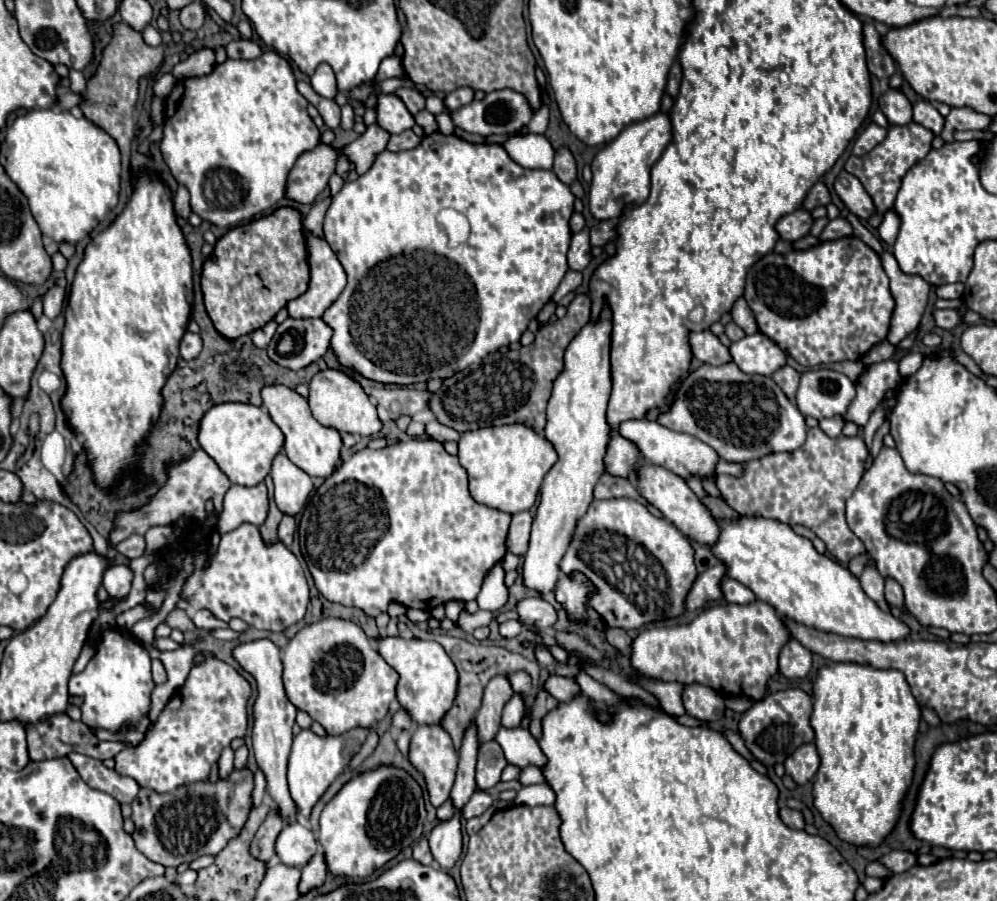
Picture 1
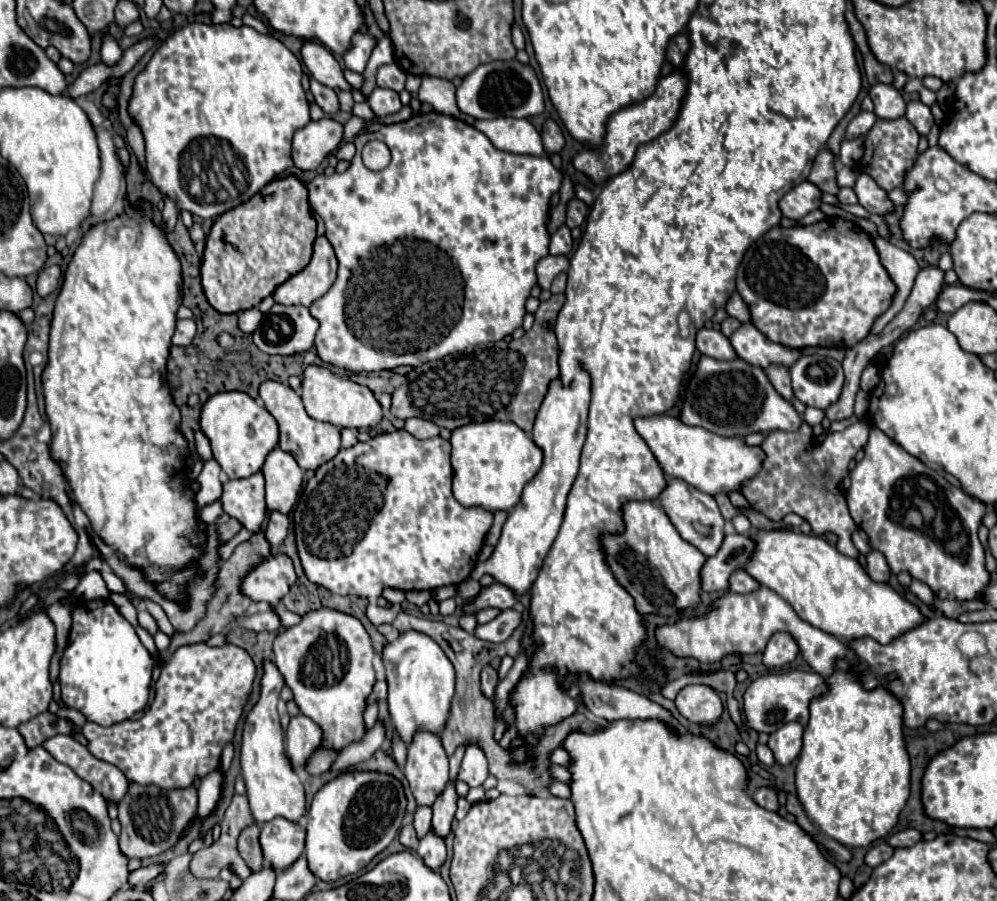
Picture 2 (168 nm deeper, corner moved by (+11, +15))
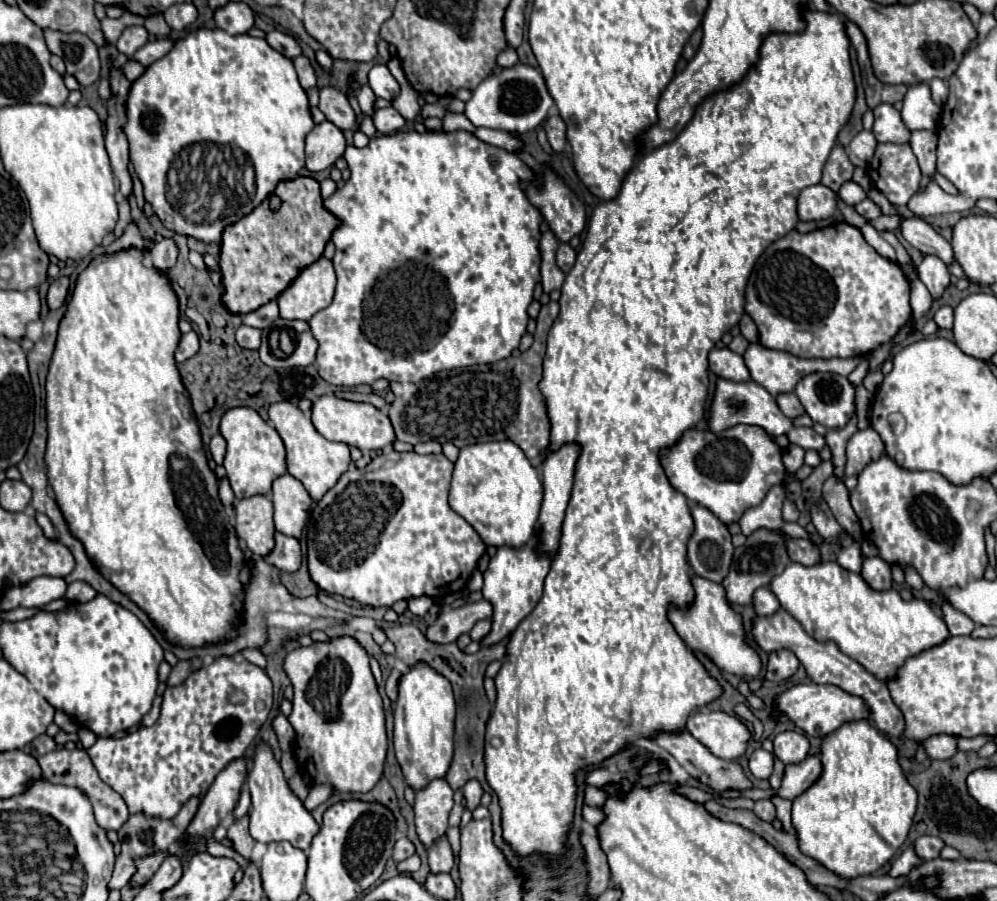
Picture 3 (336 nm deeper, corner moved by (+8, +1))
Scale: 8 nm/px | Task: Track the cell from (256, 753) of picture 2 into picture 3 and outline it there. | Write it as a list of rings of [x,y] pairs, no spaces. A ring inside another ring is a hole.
[[[263,743],[257,747],[255,757],[253,757],[253,767],[249,769],[247,775],[247,785],[251,791],[251,837],[255,841],[261,843],[271,843],[271,841],[289,841],[293,847],[305,851],[311,845],[311,839],[317,835],[319,825],[315,823],[315,819],[311,817],[311,813],[303,807],[303,803],[293,795],[293,791],[289,789],[283,771],[279,767],[279,763],[275,761],[271,749],[267,749]]]

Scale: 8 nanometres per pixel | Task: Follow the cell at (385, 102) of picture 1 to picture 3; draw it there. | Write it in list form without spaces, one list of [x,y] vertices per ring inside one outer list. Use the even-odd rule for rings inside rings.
[[[387,107],[387,109],[377,109],[373,115],[373,123],[379,133],[395,133],[405,127],[405,119],[399,115],[397,109]]]

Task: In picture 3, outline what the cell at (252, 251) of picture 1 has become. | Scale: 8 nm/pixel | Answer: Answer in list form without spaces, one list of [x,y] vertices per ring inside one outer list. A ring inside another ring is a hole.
[[[295,177],[289,181],[281,181],[275,187],[273,195],[277,195],[281,199],[279,209],[271,209],[269,199],[265,199],[259,207],[255,207],[249,215],[239,219],[237,223],[229,225],[223,233],[219,267],[223,273],[223,289],[225,289],[223,303],[231,313],[255,311],[261,305],[269,303],[271,299],[275,299],[281,291],[285,291],[289,287],[289,283],[305,267],[309,267],[313,261],[317,261],[323,255],[323,249],[325,249],[327,241],[331,239],[333,229],[341,225],[341,221],[323,207],[321,189],[313,177]]]

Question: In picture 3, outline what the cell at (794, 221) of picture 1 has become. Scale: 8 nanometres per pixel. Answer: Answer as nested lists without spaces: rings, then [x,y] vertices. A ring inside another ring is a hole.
[[[817,183],[807,187],[799,195],[799,219],[801,221],[821,221],[833,217],[837,211],[837,197],[835,191]]]

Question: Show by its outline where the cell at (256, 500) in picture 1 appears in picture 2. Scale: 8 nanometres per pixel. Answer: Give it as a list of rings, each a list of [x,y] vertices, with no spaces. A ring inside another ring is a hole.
[[[254,473],[244,479],[230,479],[222,489],[224,513],[238,519],[248,531],[258,531],[266,513],[264,475]]]

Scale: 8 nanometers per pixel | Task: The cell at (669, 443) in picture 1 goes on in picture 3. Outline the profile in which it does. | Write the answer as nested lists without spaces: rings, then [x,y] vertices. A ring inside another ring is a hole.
[[[729,427],[729,431],[721,433],[689,429],[671,449],[661,451],[661,463],[669,483],[679,493],[709,509],[721,523],[731,525],[747,509],[759,505],[773,485],[785,481],[781,455],[783,449],[761,427]]]

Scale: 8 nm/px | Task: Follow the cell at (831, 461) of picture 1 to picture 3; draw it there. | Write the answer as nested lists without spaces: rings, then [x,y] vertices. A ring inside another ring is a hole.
[[[867,427],[863,431],[857,431],[849,443],[847,443],[847,475],[857,475],[859,469],[869,465],[875,459],[881,459],[885,455],[885,445],[881,437],[875,433],[875,429]]]

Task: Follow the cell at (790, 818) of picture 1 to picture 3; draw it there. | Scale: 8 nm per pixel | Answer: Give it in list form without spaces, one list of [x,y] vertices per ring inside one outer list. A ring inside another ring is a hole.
[[[759,799],[759,801],[755,801],[753,813],[763,821],[773,821],[775,819],[775,805],[769,799]]]

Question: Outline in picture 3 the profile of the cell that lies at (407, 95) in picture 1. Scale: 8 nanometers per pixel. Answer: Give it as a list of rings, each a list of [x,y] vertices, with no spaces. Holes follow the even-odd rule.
[[[373,65],[369,71],[369,87],[377,97],[393,101],[399,95],[399,83],[387,69],[387,65]]]

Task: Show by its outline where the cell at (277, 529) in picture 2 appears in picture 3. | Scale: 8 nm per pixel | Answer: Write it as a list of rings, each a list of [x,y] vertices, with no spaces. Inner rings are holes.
[[[277,533],[275,541],[277,541],[277,545],[275,545],[273,553],[267,555],[267,561],[281,571],[295,573],[301,567],[301,561],[303,561],[299,541],[293,539],[293,537],[287,537],[283,533]]]

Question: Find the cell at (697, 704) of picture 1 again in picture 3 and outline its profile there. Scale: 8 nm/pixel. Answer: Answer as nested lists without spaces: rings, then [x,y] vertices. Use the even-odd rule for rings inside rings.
[[[699,711],[691,715],[687,731],[721,759],[743,757],[747,751],[747,743],[751,739],[749,729],[737,717],[727,715],[723,711]]]

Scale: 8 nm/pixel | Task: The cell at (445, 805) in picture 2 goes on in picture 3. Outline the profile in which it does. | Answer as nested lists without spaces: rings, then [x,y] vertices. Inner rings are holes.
[[[441,837],[431,849],[429,849],[429,869],[433,875],[437,873],[449,873],[453,867],[453,853],[447,837]]]

